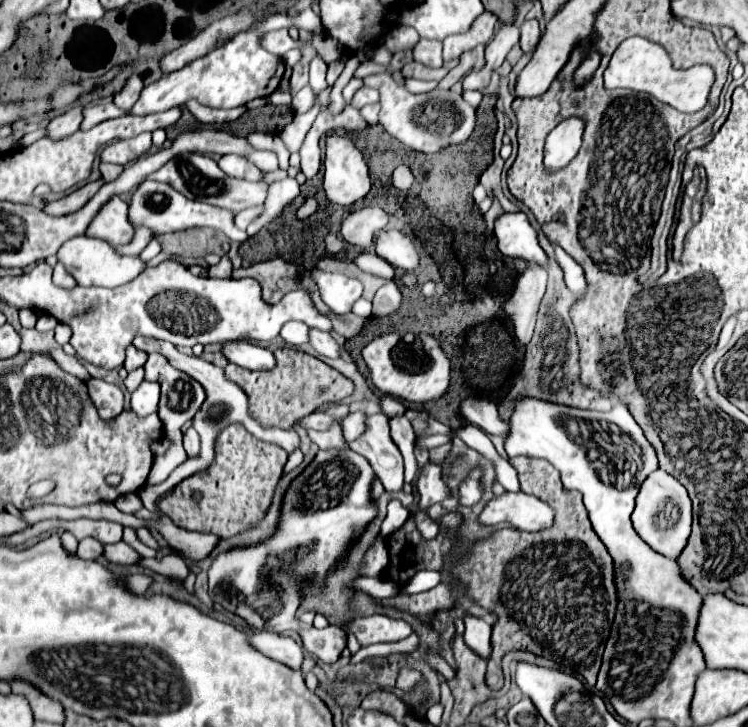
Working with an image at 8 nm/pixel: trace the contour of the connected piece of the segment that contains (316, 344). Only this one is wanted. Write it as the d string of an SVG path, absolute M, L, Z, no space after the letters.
M311 329L311 345L313 349L319 353L319 355L325 355L325 357L331 357L331 359L339 359L339 343L325 331L317 331L317 329Z

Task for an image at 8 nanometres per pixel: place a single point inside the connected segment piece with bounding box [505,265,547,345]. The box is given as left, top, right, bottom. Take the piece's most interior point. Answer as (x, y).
(522, 308)

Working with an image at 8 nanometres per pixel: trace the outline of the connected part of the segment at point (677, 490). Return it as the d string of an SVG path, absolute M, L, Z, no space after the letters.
M659 469L651 473L639 491L633 513L633 527L651 549L665 557L677 559L691 533L691 499L687 489L667 471Z

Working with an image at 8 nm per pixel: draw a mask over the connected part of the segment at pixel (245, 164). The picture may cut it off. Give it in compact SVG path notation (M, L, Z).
M225 155L219 159L219 167L233 177L241 177L241 179L249 179L249 181L261 181L263 173L249 161L245 161L239 155Z

